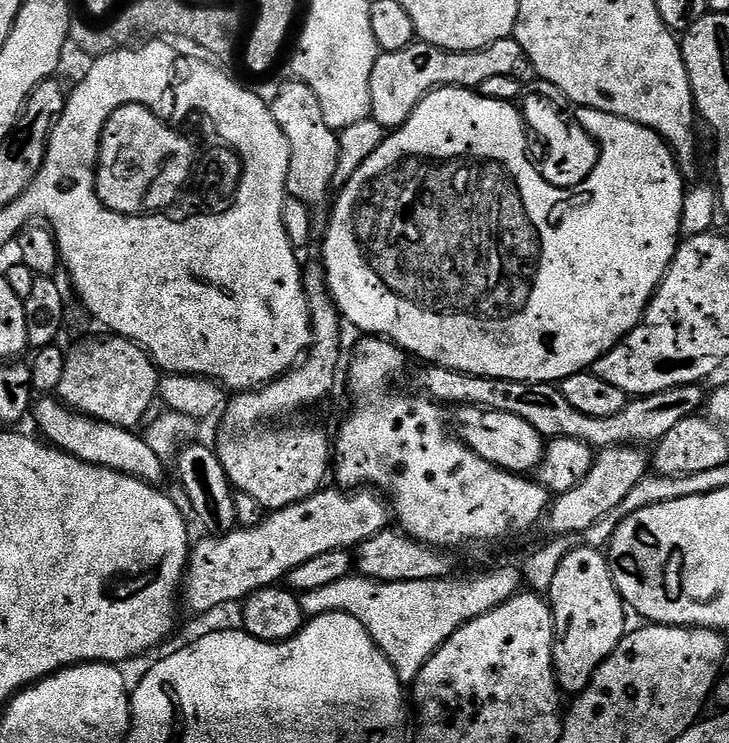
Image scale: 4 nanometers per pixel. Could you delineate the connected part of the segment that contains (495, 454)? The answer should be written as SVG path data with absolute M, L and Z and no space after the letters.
M471 406L457 407L455 412L455 435L464 441L464 444L471 452L478 454L486 462L497 464L497 466L503 468L505 472L528 474L531 473L528 472L531 468L532 471L539 469L540 461L544 459L546 451L546 440L545 437L540 435L538 430L534 430L534 426L530 426L530 422L522 422L522 418L514 418L514 414L506 414L505 412L486 412L482 408L473 408Z

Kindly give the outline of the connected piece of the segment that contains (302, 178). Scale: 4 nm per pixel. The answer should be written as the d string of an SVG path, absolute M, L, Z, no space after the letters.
M292 78L289 81L289 84L284 84L277 90L276 97L271 98L270 107L278 126L286 134L290 146L287 195L301 200L304 205L313 206L313 204L322 203L327 198L328 192L333 191L332 179L338 168L339 160L339 135L326 122L326 118L322 114L322 106L318 102L318 94L314 94L314 90L310 90L310 86L306 86L301 80Z

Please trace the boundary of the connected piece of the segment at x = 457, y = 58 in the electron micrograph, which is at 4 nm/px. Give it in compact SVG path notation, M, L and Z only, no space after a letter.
M515 38L499 40L473 52L451 52L423 42L414 42L409 48L403 48L397 52L381 52L380 57L374 62L374 74L370 74L371 119L376 120L385 130L395 130L407 122L412 111L422 102L422 98L426 98L436 88L478 90L482 86L482 82L487 82L489 78L519 77L523 68L526 68L526 57L522 46Z

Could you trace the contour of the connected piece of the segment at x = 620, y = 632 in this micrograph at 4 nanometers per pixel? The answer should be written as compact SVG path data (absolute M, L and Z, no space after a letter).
M581 546L573 552L566 554L554 574L553 585L546 595L552 609L552 626L557 633L568 632L564 637L553 639L552 642L552 667L556 669L557 681L565 693L579 694L587 688L588 683L594 678L598 666L611 654L612 649L622 642L626 635L624 628L624 612L626 605L620 597L620 592L614 586L612 571L608 565L607 555L599 548Z

